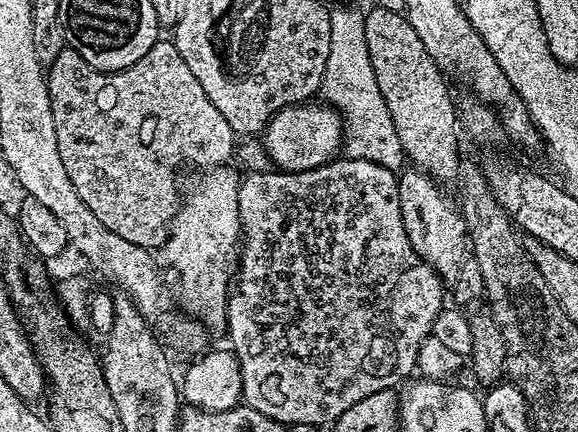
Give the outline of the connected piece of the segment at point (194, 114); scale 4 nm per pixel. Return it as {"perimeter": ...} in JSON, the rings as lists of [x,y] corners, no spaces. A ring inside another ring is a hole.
{"perimeter":[[[171,39],[156,41],[155,46],[136,65],[124,69],[121,73],[112,74],[100,73],[98,69],[85,63],[85,59],[81,59],[76,49],[64,47],[57,55],[57,59],[49,63],[46,75],[47,90],[53,107],[53,127],[57,127],[57,149],[61,151],[61,163],[65,163],[65,171],[69,174],[69,180],[73,182],[77,195],[81,195],[85,207],[89,207],[89,211],[93,211],[93,215],[97,215],[97,219],[101,219],[101,223],[109,227],[109,231],[113,231],[113,235],[121,235],[121,239],[129,239],[129,243],[137,243],[137,247],[145,247],[152,251],[162,250],[181,204],[181,189],[179,193],[179,181],[175,178],[175,172],[186,161],[191,165],[200,165],[200,170],[203,171],[214,169],[217,165],[228,164],[236,152],[237,134],[229,127],[229,123],[225,123],[225,115],[221,115],[221,111],[213,107],[213,99],[205,95],[201,83],[197,83],[193,71],[189,71],[189,63],[181,59],[181,51],[177,51],[175,42]]]}

